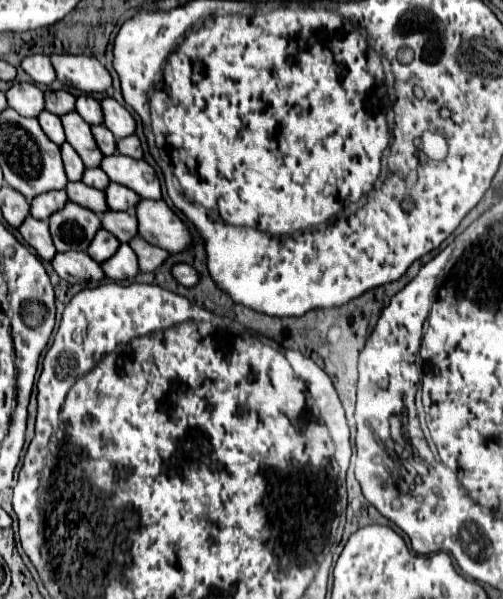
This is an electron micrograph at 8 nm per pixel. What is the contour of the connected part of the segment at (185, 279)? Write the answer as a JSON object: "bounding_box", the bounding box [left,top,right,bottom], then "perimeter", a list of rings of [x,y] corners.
{"bounding_box":[172,264,200,288],"perimeter":[[[176,264],[176,266],[172,268],[172,274],[174,274],[174,278],[176,278],[182,286],[188,286],[188,288],[192,288],[192,286],[196,286],[196,284],[200,282],[198,270],[192,268],[190,264]]]}

